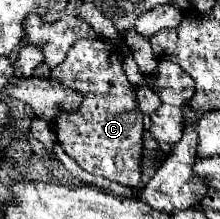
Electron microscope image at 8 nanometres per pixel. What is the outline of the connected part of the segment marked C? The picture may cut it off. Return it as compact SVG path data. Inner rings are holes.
M107 38L77 40L65 62L51 70L51 80L65 84L83 96L77 110L59 114L51 120L61 148L87 172L105 176L125 186L139 186L143 114L135 106L137 94L123 72L123 54L119 44Z

